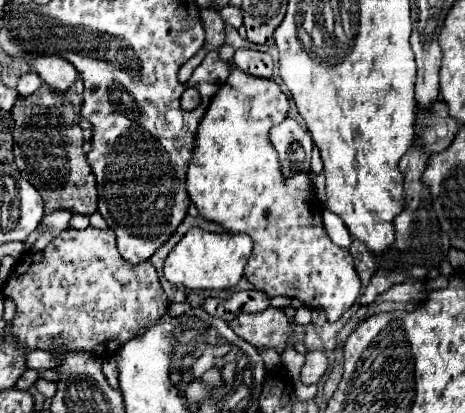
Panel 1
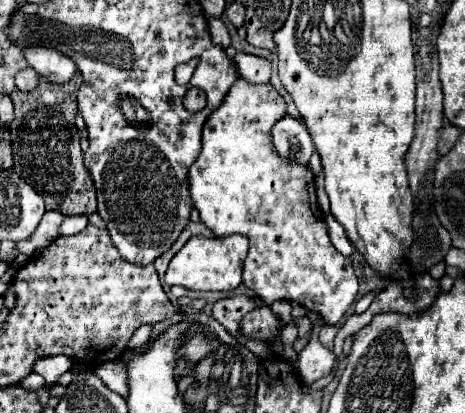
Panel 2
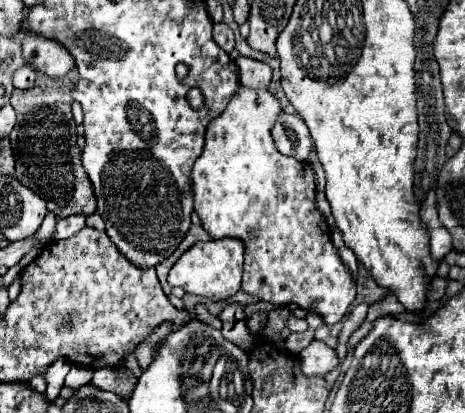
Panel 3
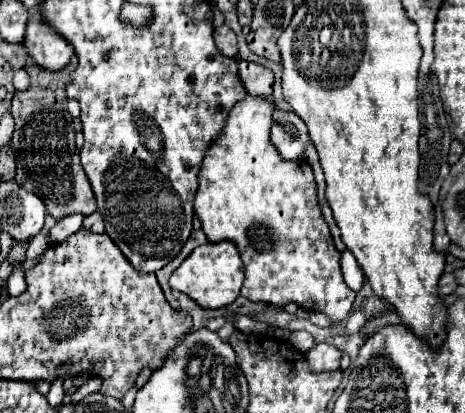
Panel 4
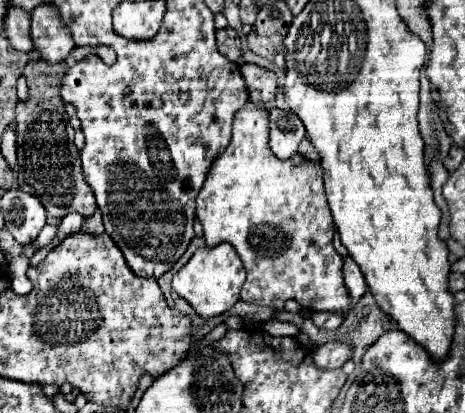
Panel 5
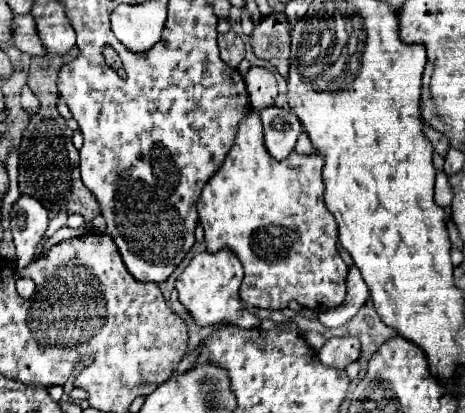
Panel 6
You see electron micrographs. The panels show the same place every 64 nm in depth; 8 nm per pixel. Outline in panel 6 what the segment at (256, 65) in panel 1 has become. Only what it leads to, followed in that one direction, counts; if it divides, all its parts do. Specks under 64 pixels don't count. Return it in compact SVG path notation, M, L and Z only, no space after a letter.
M252 66L252 68L244 74L244 82L246 82L250 106L252 106L254 110L264 110L264 108L268 108L268 106L274 104L274 100L276 100L276 96L278 96L274 72L270 72L270 70L266 70L266 68Z

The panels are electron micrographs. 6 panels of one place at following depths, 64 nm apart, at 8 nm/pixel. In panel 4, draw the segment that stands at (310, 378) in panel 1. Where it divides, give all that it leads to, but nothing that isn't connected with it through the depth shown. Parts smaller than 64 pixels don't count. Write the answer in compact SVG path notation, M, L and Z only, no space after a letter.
M314 344L306 354L306 362L312 372L332 372L340 368L342 352L332 344Z

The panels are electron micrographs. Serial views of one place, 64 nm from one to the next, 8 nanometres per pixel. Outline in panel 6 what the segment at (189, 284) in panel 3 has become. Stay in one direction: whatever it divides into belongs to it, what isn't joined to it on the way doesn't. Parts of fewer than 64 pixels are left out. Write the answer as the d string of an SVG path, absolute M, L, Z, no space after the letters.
M222 248L214 254L212 252L196 254L190 260L190 264L184 268L180 278L176 280L176 290L178 290L180 302L186 306L186 310L200 326L228 322L240 328L256 328L260 326L260 320L254 314L244 310L238 296L242 280L244 280L244 270L238 256L230 248Z

